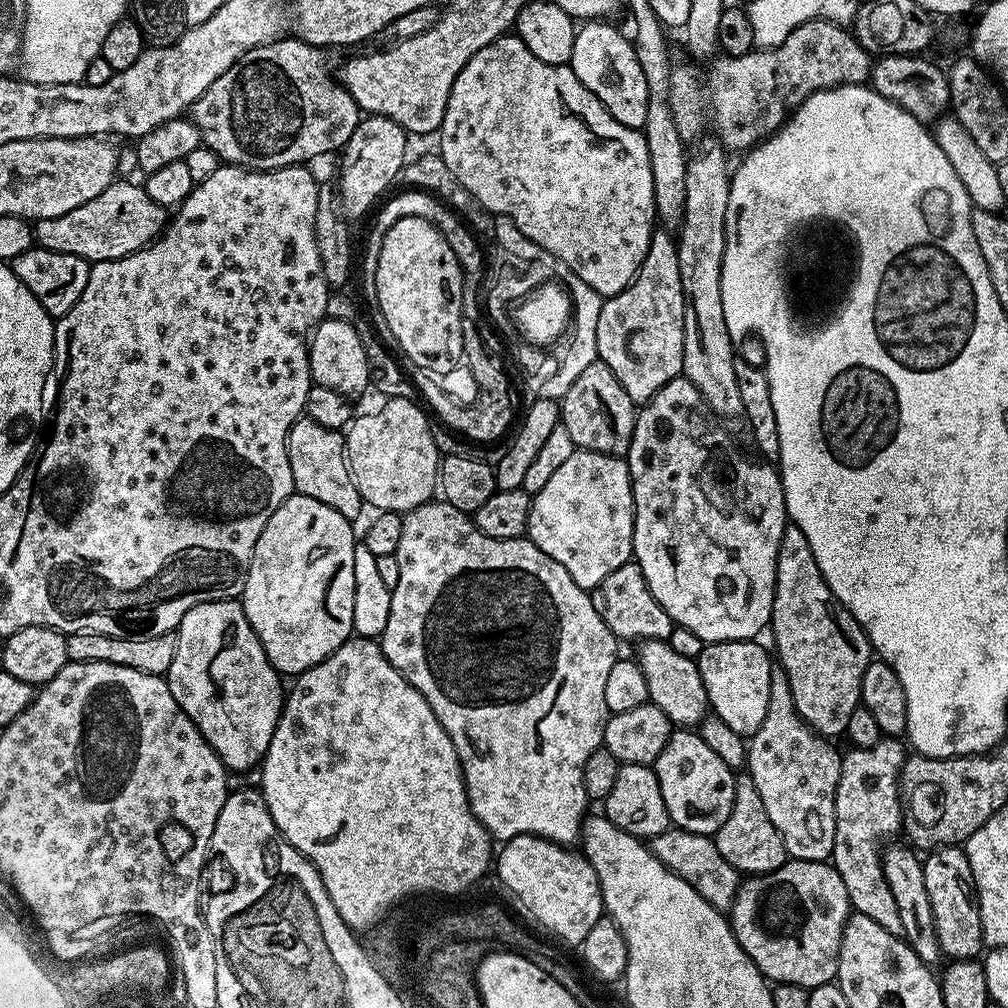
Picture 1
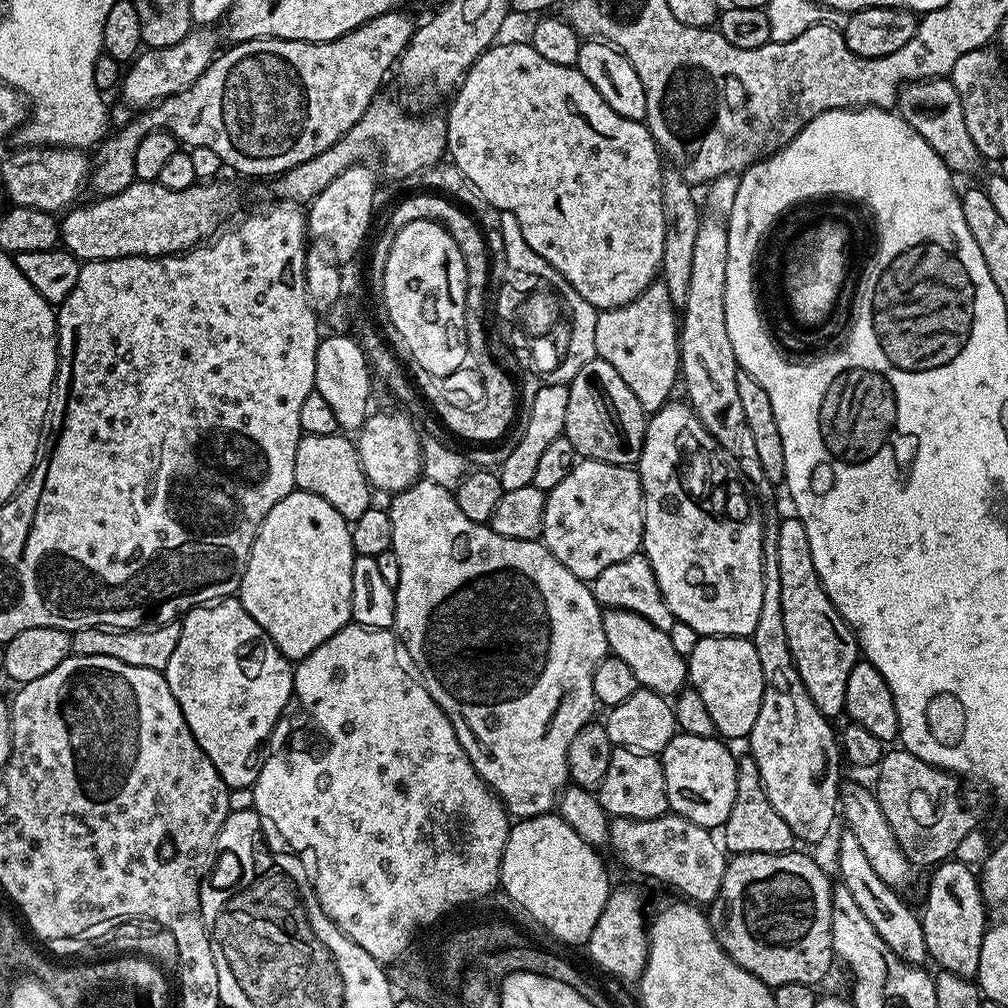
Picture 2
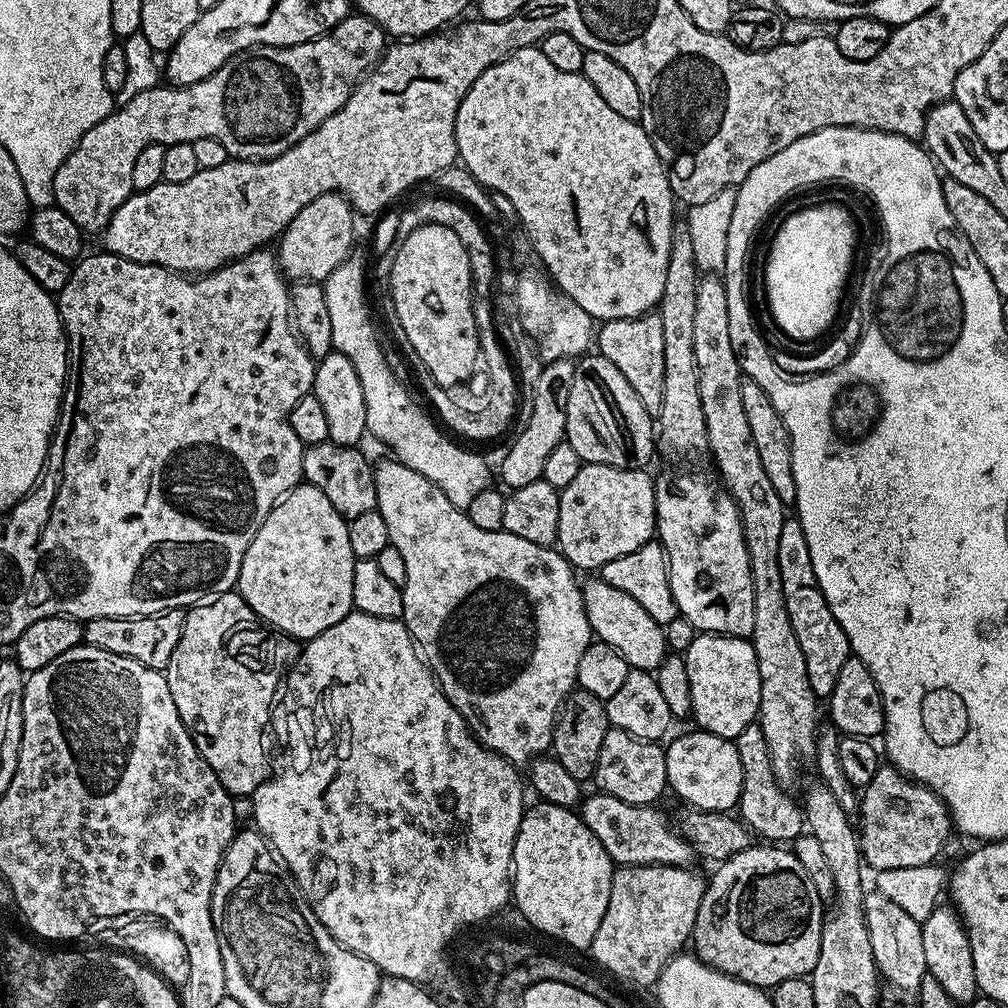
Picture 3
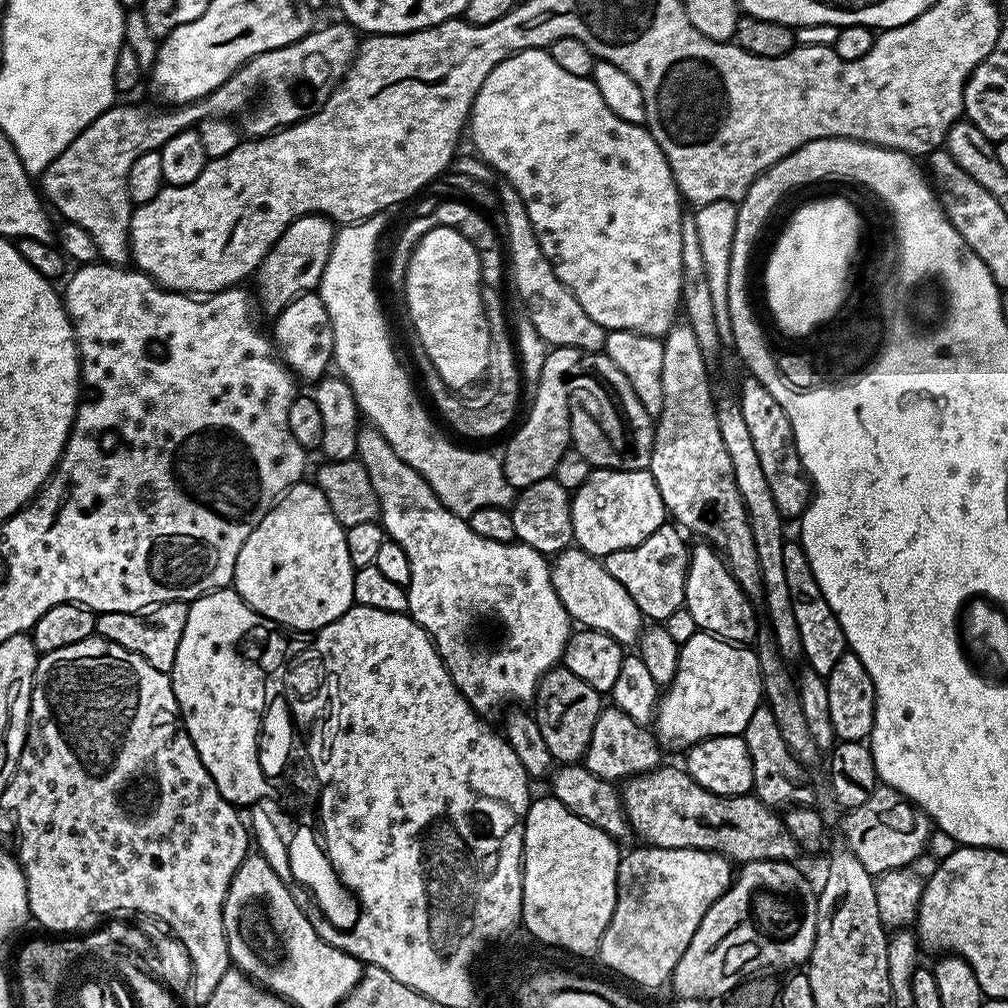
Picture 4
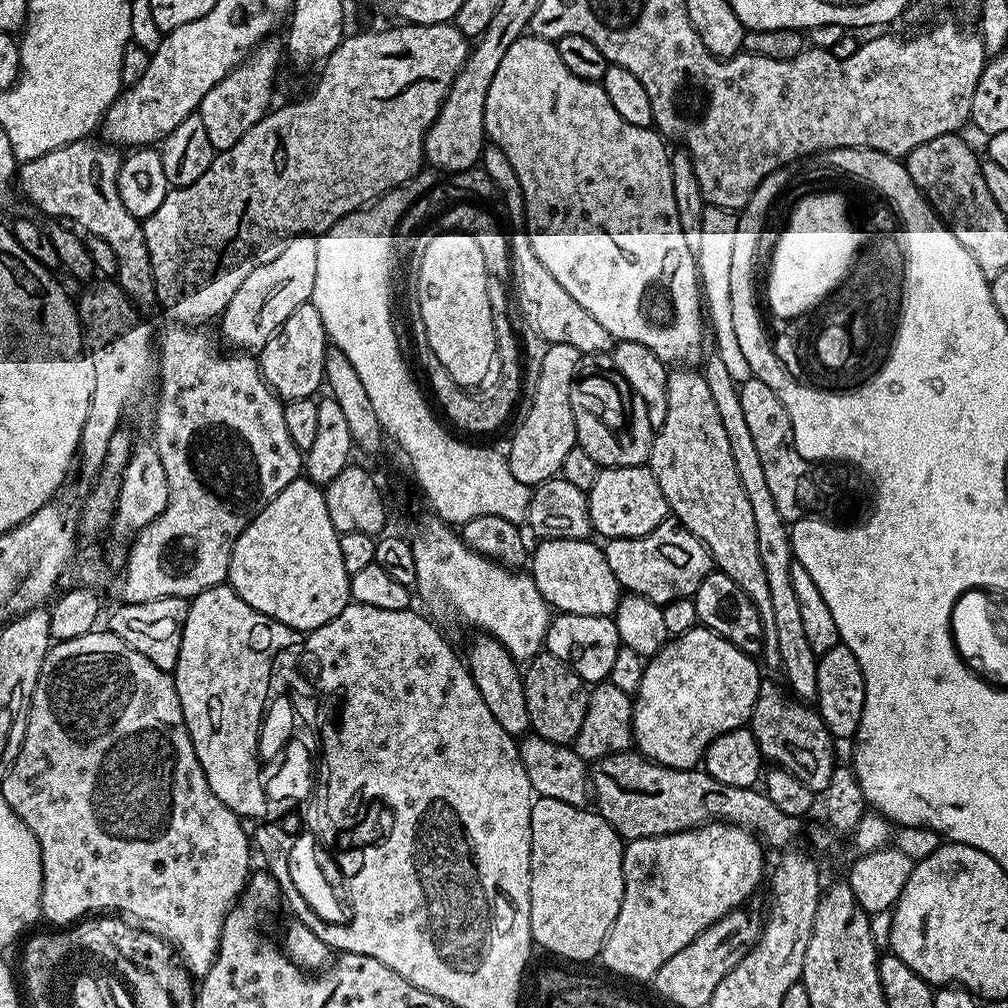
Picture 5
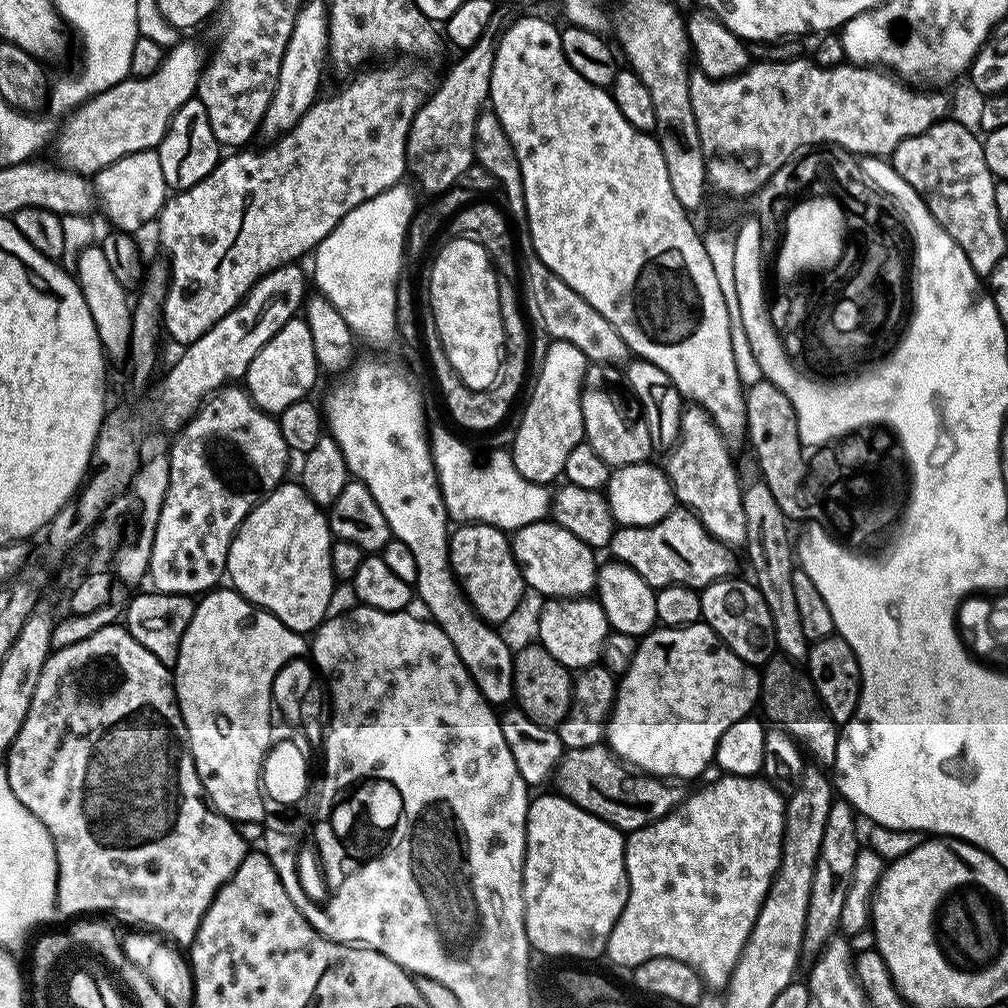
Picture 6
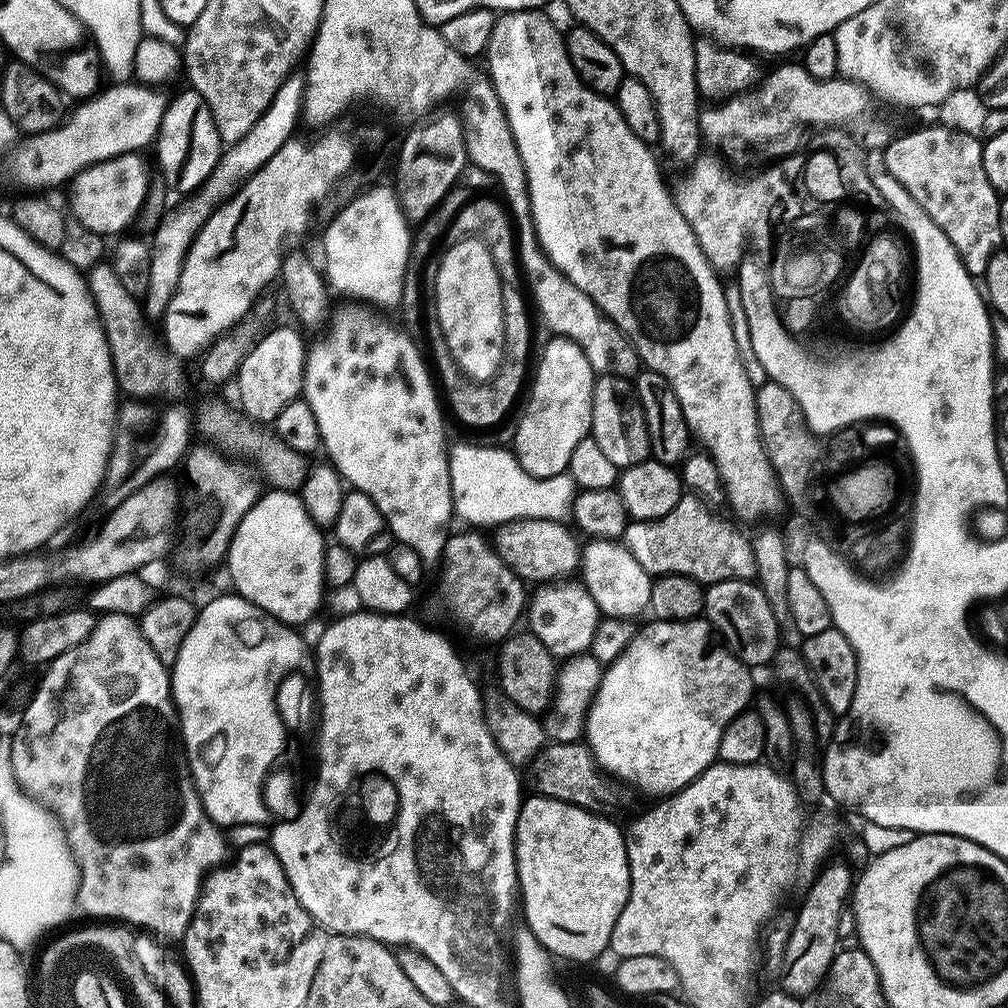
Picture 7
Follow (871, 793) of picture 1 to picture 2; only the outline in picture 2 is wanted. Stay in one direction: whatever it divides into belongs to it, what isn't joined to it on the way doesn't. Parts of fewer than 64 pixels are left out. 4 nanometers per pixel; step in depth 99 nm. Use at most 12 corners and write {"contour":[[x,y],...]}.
{"contour":[[844,830],[839,879],[904,964],[929,954],[919,915]]}

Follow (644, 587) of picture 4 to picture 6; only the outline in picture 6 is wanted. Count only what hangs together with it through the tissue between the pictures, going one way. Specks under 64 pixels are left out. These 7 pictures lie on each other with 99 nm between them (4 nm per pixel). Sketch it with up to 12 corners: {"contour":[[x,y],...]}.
{"contour":[[683,506],[617,527],[610,552],[653,590],[702,590],[737,555]]}

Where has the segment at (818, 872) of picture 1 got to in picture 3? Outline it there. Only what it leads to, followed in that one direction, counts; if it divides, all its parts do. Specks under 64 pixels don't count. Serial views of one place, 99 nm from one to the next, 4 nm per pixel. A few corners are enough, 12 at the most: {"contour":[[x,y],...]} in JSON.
{"contour":[[784,846],[707,881],[690,941],[756,988],[808,976],[826,901]]}

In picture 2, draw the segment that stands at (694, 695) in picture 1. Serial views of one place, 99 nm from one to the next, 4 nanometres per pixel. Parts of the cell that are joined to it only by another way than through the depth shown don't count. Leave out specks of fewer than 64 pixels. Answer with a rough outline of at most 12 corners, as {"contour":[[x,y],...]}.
{"contour":[[625,608],[604,612],[609,653],[639,687],[672,698],[689,683],[667,632]]}

